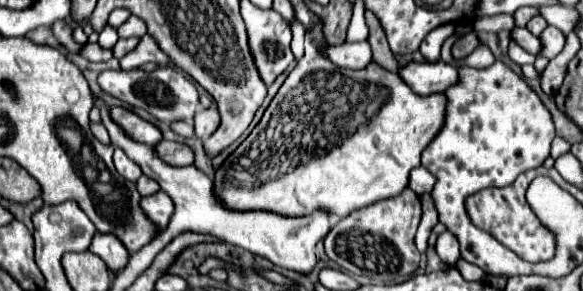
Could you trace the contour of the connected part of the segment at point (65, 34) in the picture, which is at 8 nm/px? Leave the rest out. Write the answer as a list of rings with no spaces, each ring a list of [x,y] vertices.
[[[56,21],[56,23],[54,23],[54,35],[60,39],[62,45],[66,45],[68,51],[72,51],[72,53],[82,53],[82,47],[84,47],[84,45],[80,45],[80,43],[76,43],[76,41],[72,39],[72,31],[66,27],[64,21]]]

